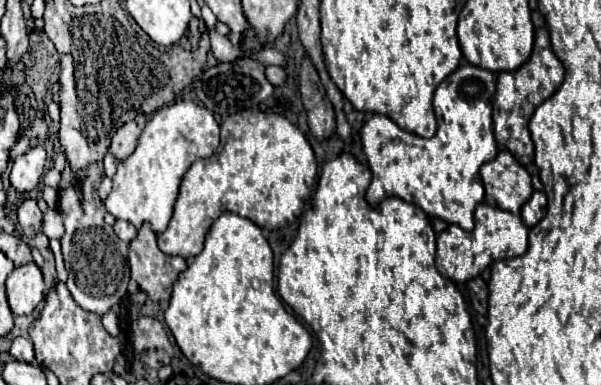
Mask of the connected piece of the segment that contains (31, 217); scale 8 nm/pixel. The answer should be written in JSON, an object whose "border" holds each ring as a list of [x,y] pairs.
{"border":[[[25,199],[17,209],[17,219],[19,219],[19,225],[23,227],[23,235],[27,239],[33,239],[41,231],[41,223],[43,223],[43,213],[37,207],[37,201]]]}

